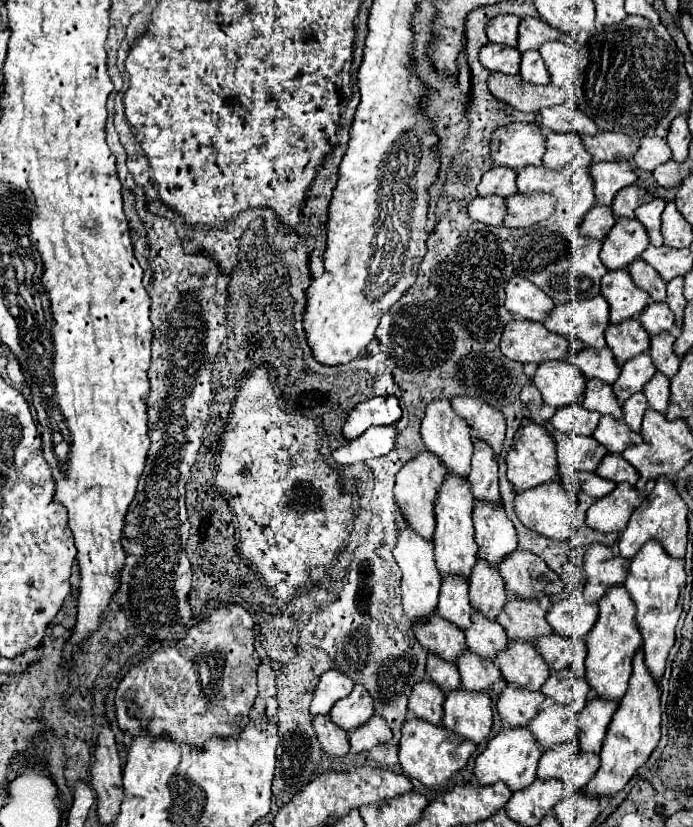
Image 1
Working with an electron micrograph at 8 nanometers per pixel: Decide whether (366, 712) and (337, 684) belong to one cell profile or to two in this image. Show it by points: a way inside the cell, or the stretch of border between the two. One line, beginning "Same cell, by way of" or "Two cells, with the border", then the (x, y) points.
Two cells, with the border (329, 714), (332, 707), (335, 707), (335, 704), (340, 699), (352, 693), (355, 683)

